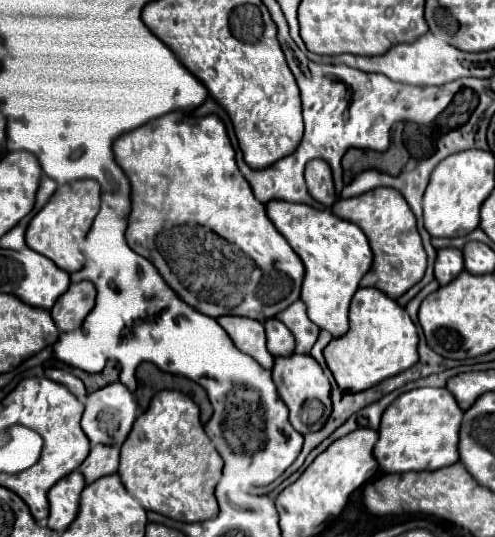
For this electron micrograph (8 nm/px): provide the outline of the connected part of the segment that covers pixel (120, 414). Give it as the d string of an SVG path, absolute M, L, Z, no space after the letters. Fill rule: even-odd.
M121 382L107 384L107 386L87 394L85 412L83 412L83 418L81 418L81 428L87 434L87 438L91 440L91 444L115 444L115 446L121 446L123 440L127 438L129 430L131 430L131 424L137 418L135 408L137 408L137 402L133 400L133 394Z

